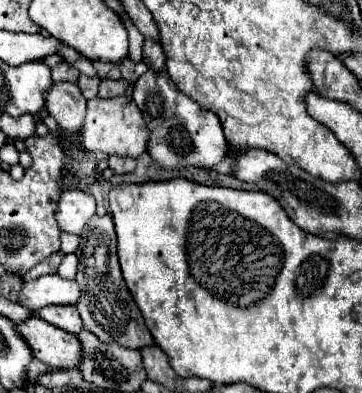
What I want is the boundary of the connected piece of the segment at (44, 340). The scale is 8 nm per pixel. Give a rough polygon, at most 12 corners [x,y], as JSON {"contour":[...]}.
{"contour":[[41,317],[17,325],[33,355],[53,369],[75,369],[81,341]]}

